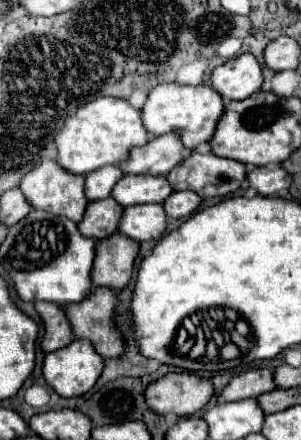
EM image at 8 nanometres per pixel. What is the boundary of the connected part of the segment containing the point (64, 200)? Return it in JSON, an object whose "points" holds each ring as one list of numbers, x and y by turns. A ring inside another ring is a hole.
{"points":[[46,160,42,162,38,168,30,170,30,174,26,174,18,186,26,198,26,202,30,202,32,208,38,208,38,210,46,210,50,214,56,214,56,216,64,216,64,218,70,218,72,222,80,222,82,220,82,214,84,214,84,208,88,204,86,196,84,196,84,176,76,176,76,174,70,174,66,170,62,170,56,162,52,160]]}

